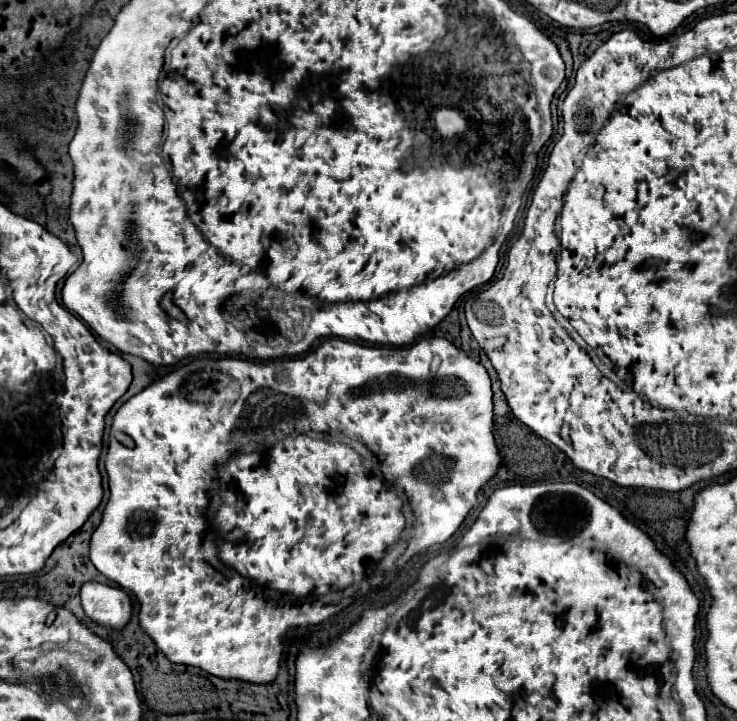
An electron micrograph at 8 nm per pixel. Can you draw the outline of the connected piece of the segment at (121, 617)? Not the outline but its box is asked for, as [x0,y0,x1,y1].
[82,583,132,631]

